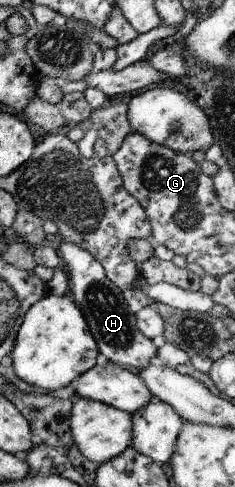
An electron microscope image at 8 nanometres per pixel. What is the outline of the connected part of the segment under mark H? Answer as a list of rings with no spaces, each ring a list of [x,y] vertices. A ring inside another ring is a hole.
[[[64,241],[56,248],[62,252],[73,299],[82,308],[90,324],[91,333],[99,345],[99,352],[104,354],[110,363],[119,364],[135,372],[148,368],[150,358],[157,356],[159,348],[139,329],[135,306],[123,299],[120,287],[107,277],[103,263],[98,262],[77,244]]]

